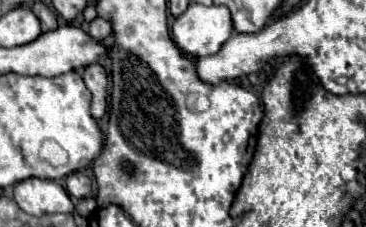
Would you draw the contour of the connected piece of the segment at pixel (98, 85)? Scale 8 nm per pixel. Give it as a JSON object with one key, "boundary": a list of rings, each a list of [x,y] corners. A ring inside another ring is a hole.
{"boundary":[[[90,64],[84,68],[82,78],[88,90],[92,92],[92,106],[90,106],[92,118],[100,120],[106,112],[106,88],[108,88],[106,70],[100,64]]]}

